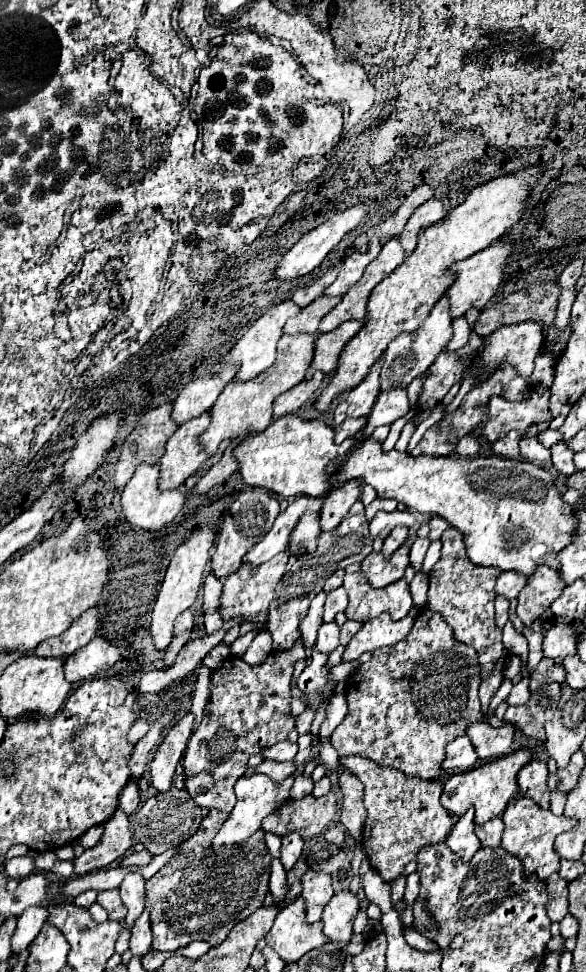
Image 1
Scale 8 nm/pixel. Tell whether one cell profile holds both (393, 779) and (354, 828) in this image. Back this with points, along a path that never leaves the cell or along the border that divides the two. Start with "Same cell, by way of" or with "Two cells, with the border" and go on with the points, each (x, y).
Two cells, with the border (342, 770), (355, 774), (364, 785), (363, 801), (367, 810), (367, 818), (361, 840)

